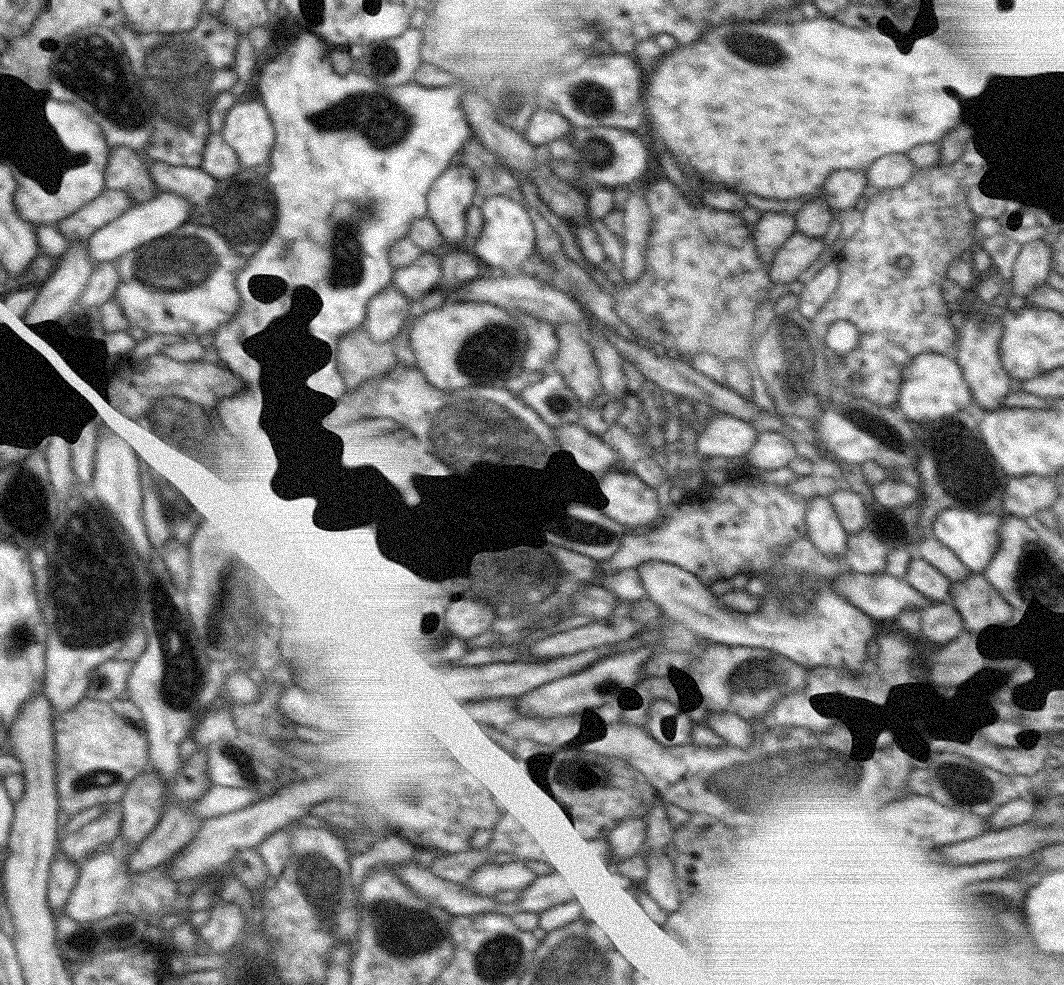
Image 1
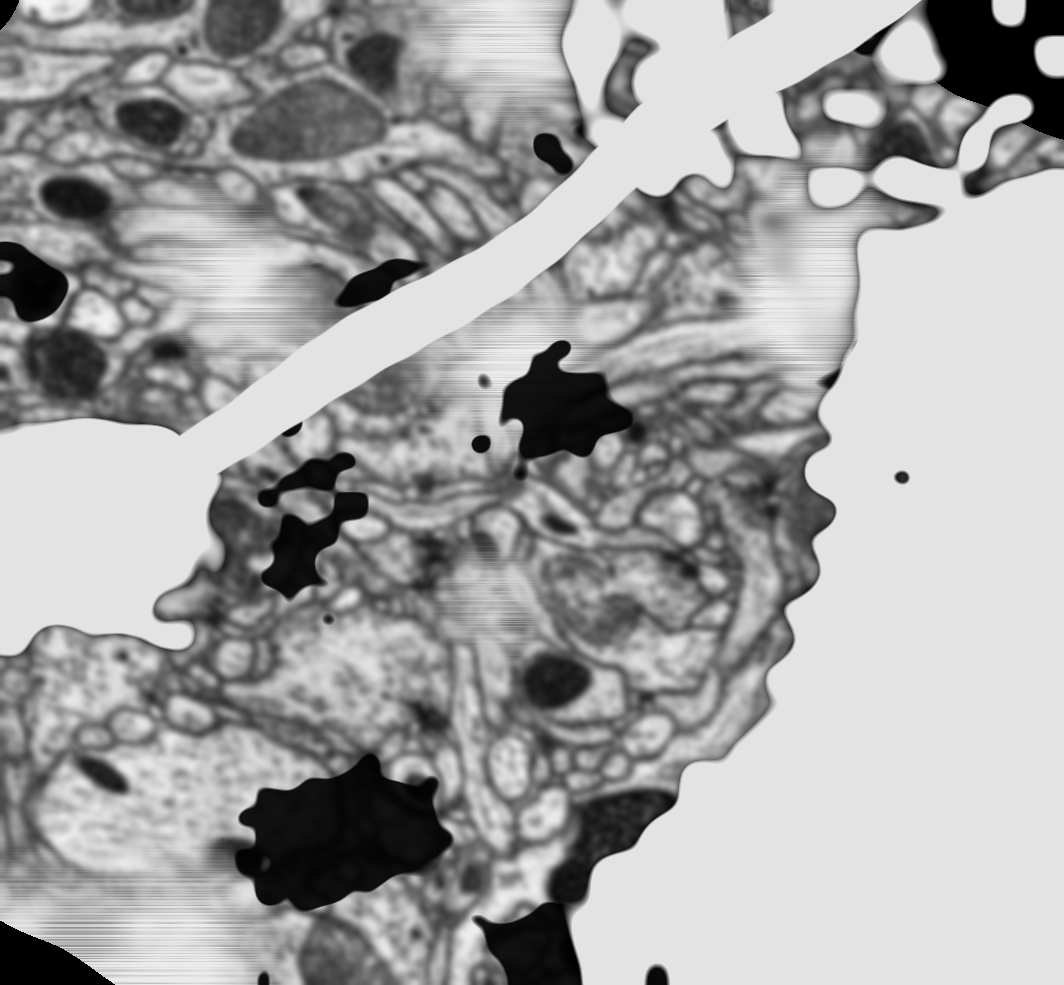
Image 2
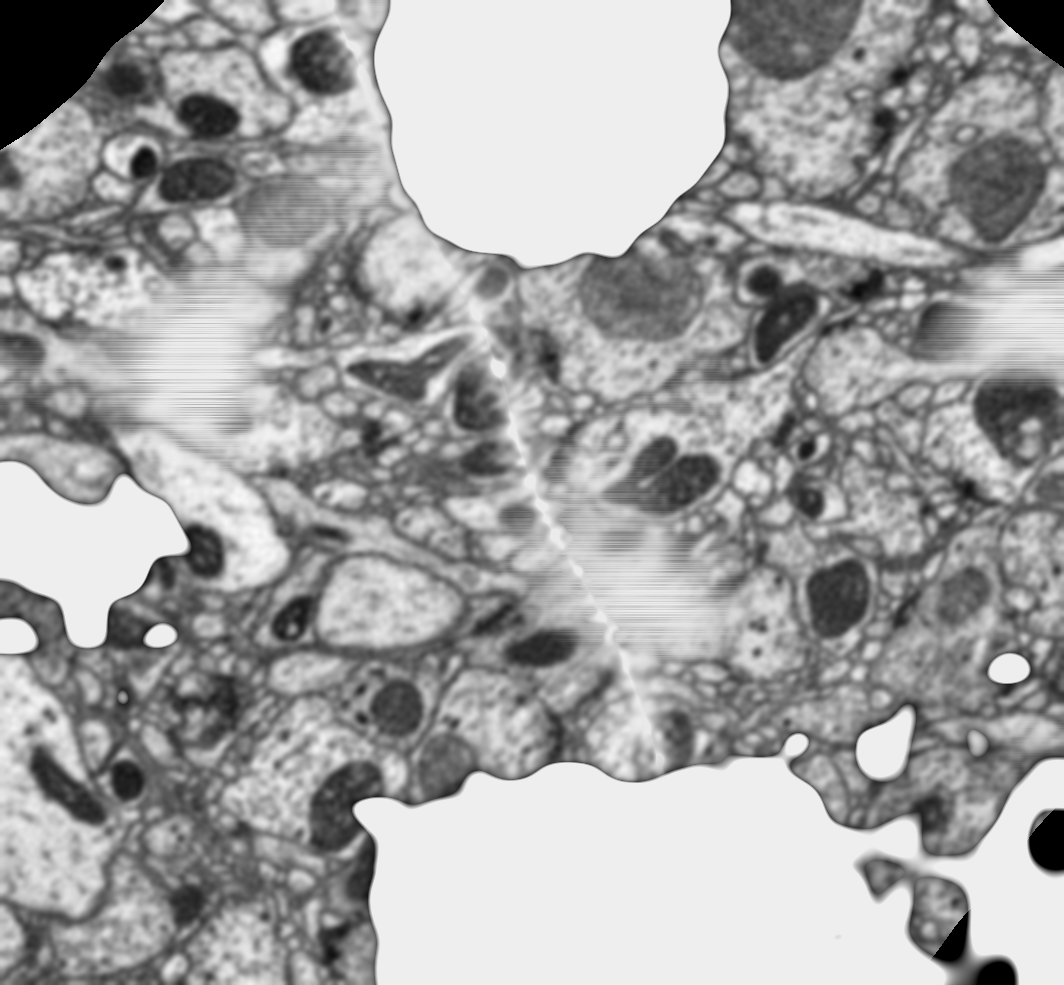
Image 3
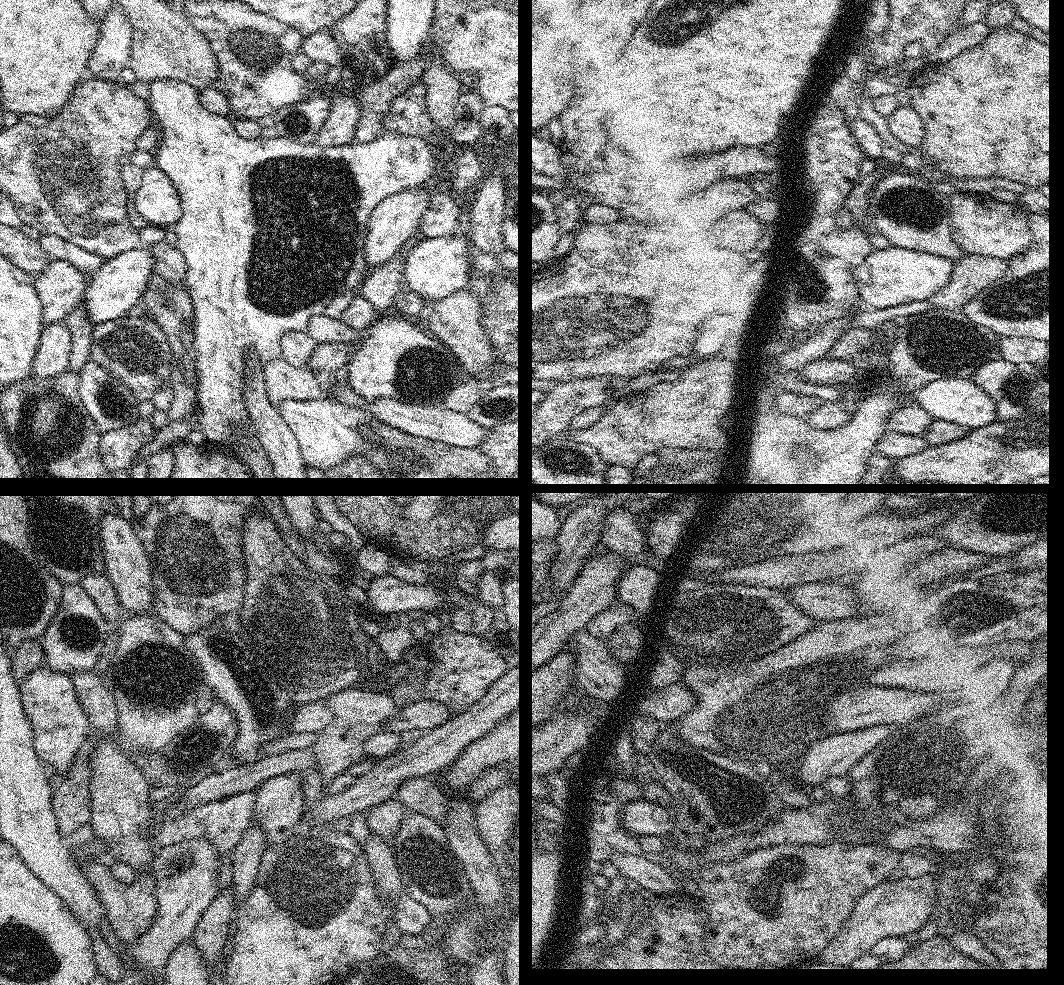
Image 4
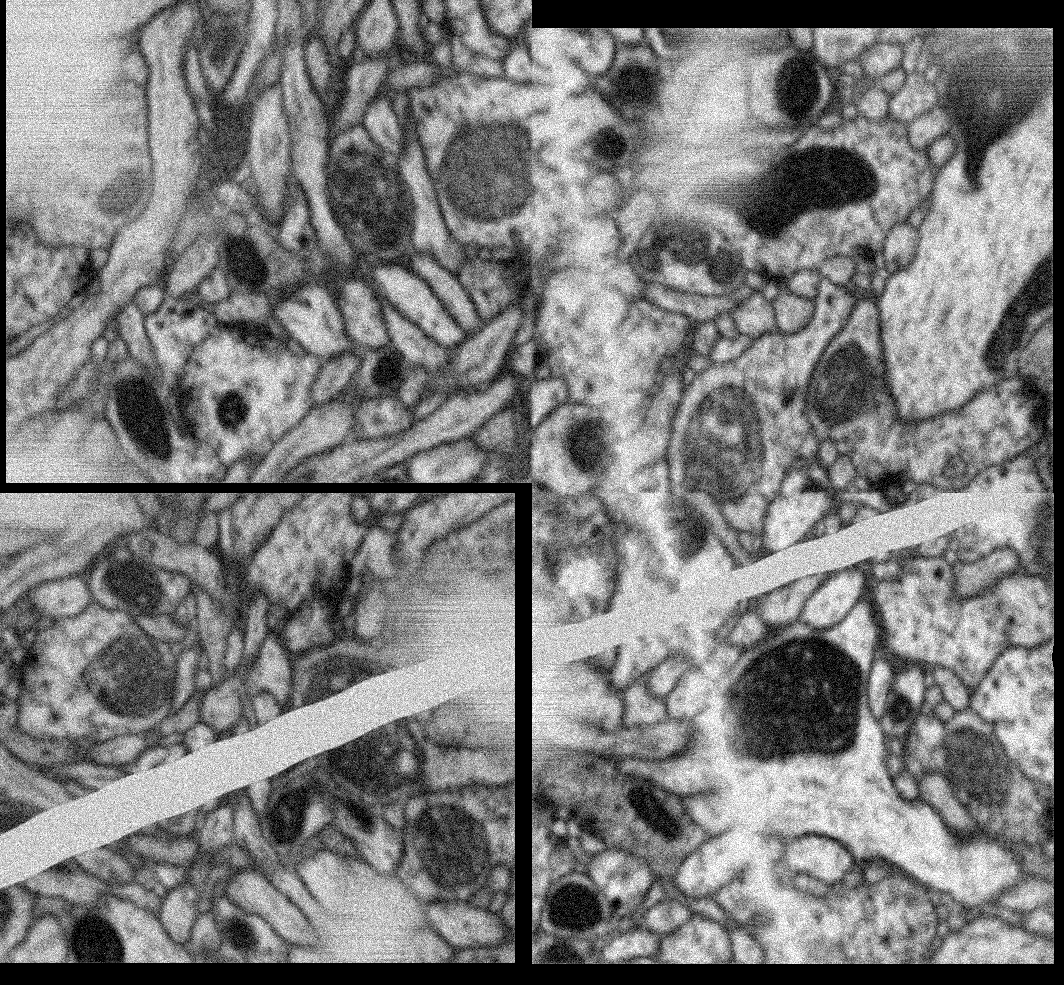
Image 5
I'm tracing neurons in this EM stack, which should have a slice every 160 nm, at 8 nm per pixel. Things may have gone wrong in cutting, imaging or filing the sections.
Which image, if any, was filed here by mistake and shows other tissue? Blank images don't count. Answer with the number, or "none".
3

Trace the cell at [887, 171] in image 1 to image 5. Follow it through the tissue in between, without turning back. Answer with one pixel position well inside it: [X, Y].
[897, 249]

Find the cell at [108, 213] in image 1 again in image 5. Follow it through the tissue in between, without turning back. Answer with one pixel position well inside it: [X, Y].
[698, 944]

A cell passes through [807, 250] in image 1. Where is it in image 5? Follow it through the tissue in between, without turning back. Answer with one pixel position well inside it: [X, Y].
[792, 311]

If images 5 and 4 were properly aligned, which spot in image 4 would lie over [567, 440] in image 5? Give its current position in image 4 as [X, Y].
[563, 470]

